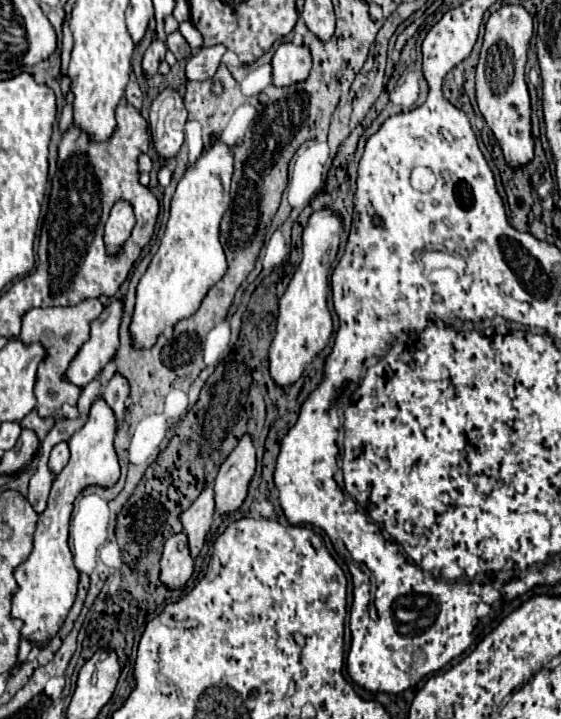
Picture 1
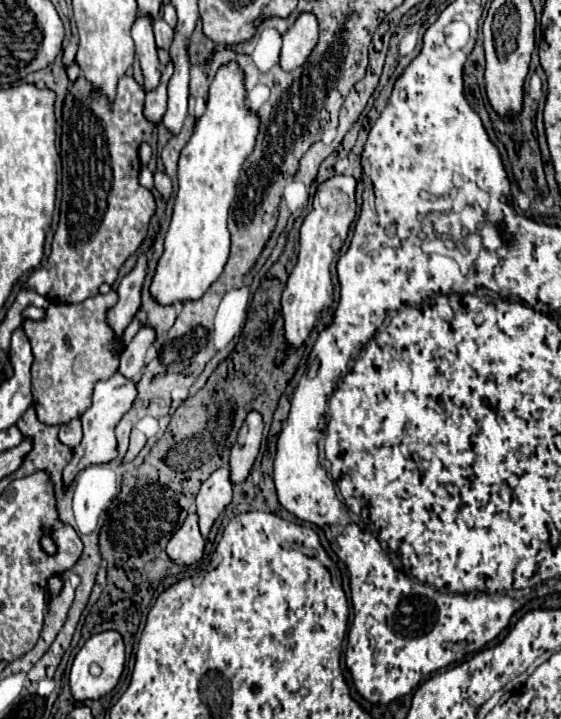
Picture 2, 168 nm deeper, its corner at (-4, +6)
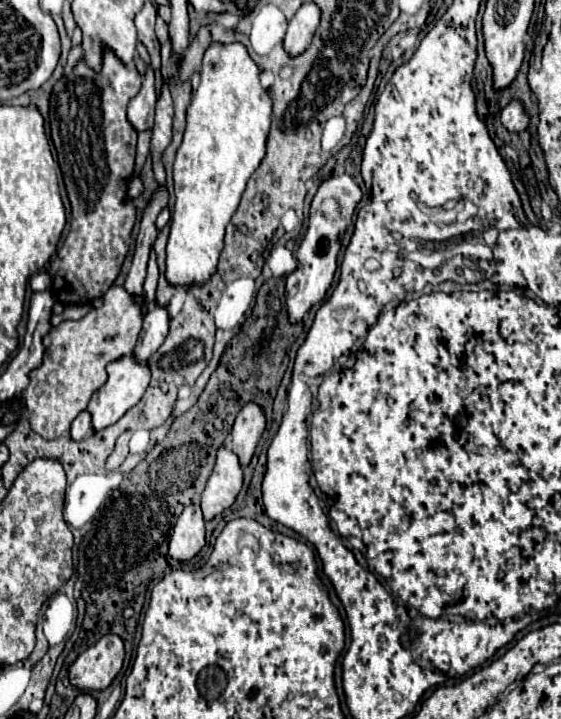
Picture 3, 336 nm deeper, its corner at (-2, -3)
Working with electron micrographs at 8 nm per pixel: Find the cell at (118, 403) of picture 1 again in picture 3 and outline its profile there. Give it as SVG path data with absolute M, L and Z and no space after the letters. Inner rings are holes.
M152 305L144 317L144 325L142 325L142 333L138 339L138 345L134 349L136 357L140 361L146 361L166 339L170 329L170 317L168 317L168 309L162 305Z

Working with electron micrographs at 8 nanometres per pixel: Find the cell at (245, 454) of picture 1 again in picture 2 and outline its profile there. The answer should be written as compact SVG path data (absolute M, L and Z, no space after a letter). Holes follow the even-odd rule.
M250 412L238 432L238 440L230 452L230 480L232 484L242 484L250 474L250 468L260 452L262 442L262 416L258 412Z

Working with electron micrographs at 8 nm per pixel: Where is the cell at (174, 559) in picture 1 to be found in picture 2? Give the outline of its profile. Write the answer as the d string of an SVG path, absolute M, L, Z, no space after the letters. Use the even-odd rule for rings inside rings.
M190 514L186 522L180 526L180 530L170 538L166 552L170 560L174 560L180 566L196 564L204 554L204 538L198 530L198 518L196 514Z

